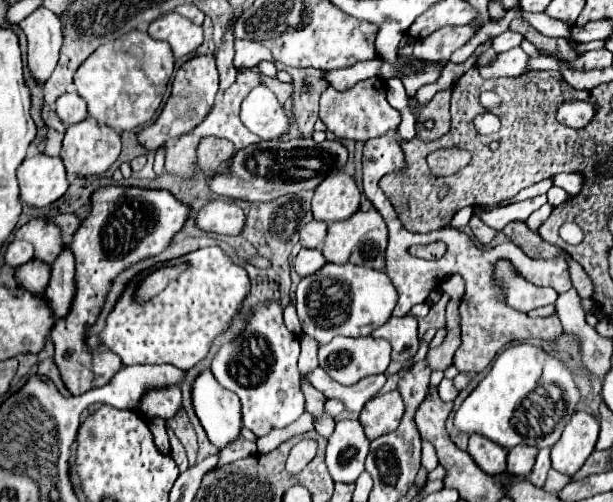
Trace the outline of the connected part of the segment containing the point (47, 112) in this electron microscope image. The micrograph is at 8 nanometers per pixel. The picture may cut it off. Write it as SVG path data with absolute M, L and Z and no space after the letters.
M43 105L43 121L47 123L47 127L51 127L51 129L57 129L57 131L65 131L65 127L61 125L61 121L59 121L59 117L55 115L55 111L49 107L49 105Z

